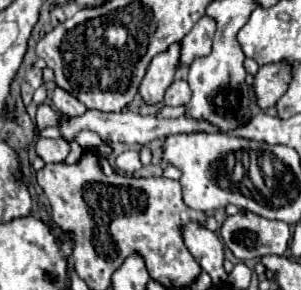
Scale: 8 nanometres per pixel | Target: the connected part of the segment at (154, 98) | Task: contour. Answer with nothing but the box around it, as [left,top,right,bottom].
[139,42,181,104]

